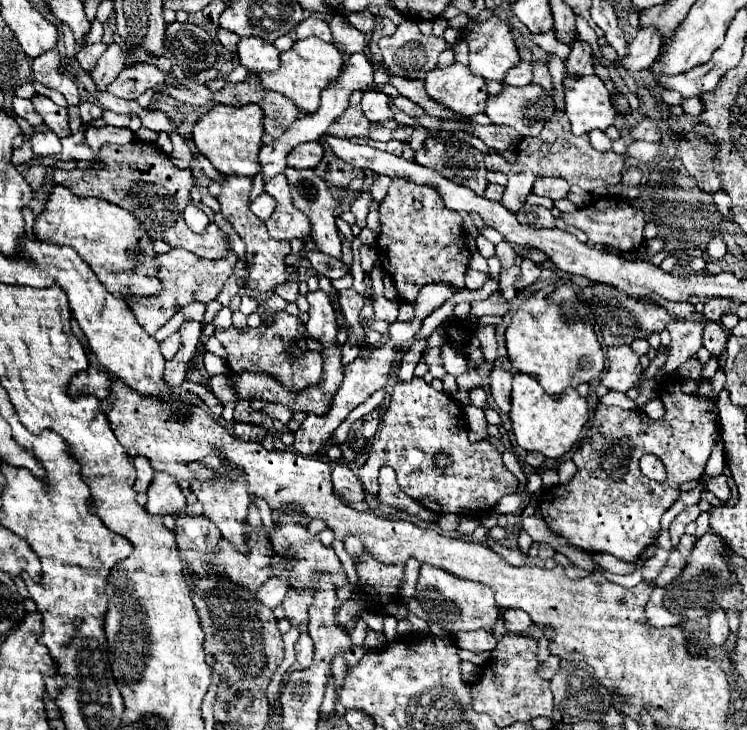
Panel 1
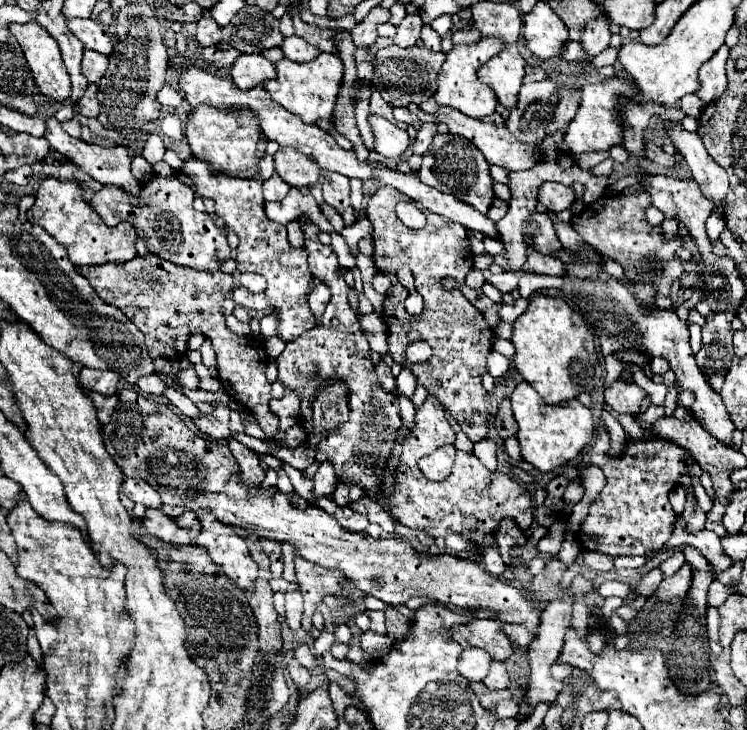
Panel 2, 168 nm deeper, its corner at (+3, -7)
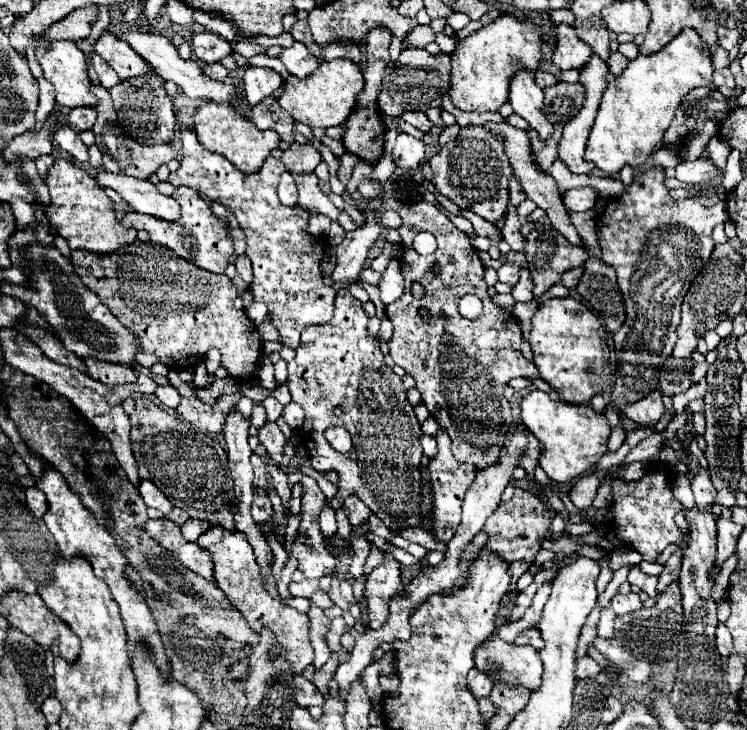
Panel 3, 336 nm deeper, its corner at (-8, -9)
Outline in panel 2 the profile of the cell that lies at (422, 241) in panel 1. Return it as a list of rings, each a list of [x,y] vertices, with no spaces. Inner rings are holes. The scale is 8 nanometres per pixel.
[[[381,186],[367,204],[367,218],[373,224],[373,260],[377,268],[391,278],[391,288],[383,304],[383,320],[389,332],[389,356],[393,358],[393,362],[405,364],[405,348],[419,340],[427,342],[433,350],[431,358],[427,362],[411,364],[409,370],[415,374],[417,384],[425,386],[427,392],[433,394],[451,412],[467,438],[471,442],[479,442],[487,436],[491,418],[491,404],[481,384],[481,374],[487,372],[487,356],[493,348],[495,332],[483,318],[483,312],[479,312],[461,294],[461,290],[447,292],[441,286],[441,278],[445,274],[455,274],[458,284],[463,284],[473,266],[467,230],[421,205],[418,208],[426,216],[426,226],[421,230],[411,230],[403,226],[401,220],[395,216],[395,206],[399,200],[405,200],[405,194],[389,186]],[[399,266],[409,266],[415,272],[415,290],[425,300],[425,310],[421,316],[405,314],[403,300],[409,292],[395,278],[395,270]]]

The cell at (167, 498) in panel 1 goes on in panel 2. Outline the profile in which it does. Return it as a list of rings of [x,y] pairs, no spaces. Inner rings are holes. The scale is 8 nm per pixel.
[[[145,510],[143,526],[151,536],[165,540],[169,544],[175,544],[175,546],[191,546],[193,544],[193,538],[189,536],[189,532],[185,528],[179,528],[177,522],[169,516],[165,516],[161,510]]]

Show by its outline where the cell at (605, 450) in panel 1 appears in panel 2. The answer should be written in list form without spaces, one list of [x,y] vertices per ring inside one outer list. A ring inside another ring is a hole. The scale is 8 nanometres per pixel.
[[[599,424],[597,438],[581,464],[599,466],[605,472],[607,484],[599,498],[589,506],[589,514],[581,524],[581,546],[585,550],[599,550],[613,558],[643,556],[649,550],[661,550],[671,538],[677,516],[667,496],[677,486],[679,476],[689,472],[685,464],[685,450],[669,440],[627,442],[625,452],[617,458],[609,458],[607,450],[609,436],[603,424]]]

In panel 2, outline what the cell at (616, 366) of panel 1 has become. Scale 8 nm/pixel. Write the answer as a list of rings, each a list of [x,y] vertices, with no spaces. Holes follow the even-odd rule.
[[[621,380],[615,382],[611,388],[605,390],[605,402],[621,414],[639,414],[641,400],[647,396],[643,388],[637,384],[623,384]]]

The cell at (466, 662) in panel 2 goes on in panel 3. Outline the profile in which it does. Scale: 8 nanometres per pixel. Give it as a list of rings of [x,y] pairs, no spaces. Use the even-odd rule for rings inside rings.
[[[472,668],[468,672],[468,688],[474,696],[488,696],[492,690],[492,678],[486,672],[480,672],[478,668]]]

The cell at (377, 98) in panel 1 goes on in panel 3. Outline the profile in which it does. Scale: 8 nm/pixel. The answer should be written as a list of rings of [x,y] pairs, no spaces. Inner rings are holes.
[[[400,132],[392,150],[392,160],[398,168],[416,168],[424,160],[424,142]]]

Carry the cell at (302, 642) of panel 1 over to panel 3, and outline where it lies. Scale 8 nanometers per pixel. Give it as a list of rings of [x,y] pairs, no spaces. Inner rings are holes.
[[[302,674],[294,676],[294,688],[296,688],[294,698],[298,706],[310,708],[310,706],[320,706],[324,702],[324,696],[320,694],[320,690],[310,680],[306,680]]]

